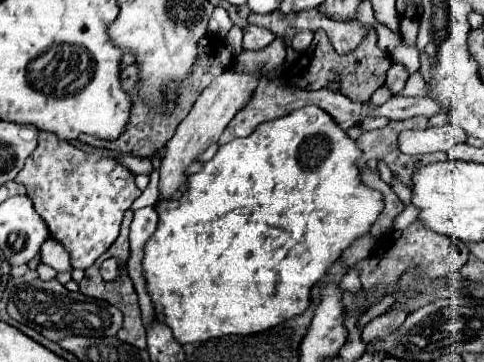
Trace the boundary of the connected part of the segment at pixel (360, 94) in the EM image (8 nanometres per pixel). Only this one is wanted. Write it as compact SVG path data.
M316 32L308 52L304 52L292 64L292 68L286 70L286 76L282 80L286 86L300 90L320 90L326 88L328 82L338 82L340 94L344 94L352 102L366 102L372 96L372 92L386 82L386 70L390 68L390 64L392 64L390 56L378 48L376 32L368 32L366 38L360 42L360 46L346 56L336 54L326 32Z

